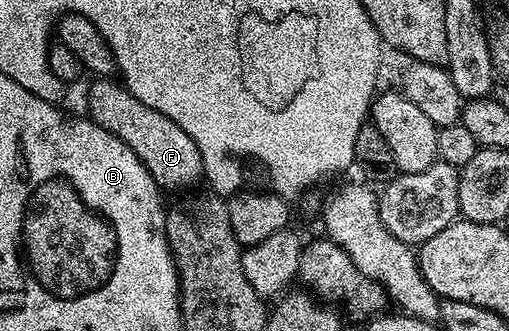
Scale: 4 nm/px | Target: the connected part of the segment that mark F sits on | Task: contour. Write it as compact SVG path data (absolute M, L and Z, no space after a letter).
M98 77L92 83L88 89L89 118L130 146L161 190L183 192L201 182L204 173L202 155L194 139L180 125L158 110L143 105L121 82L113 78Z

